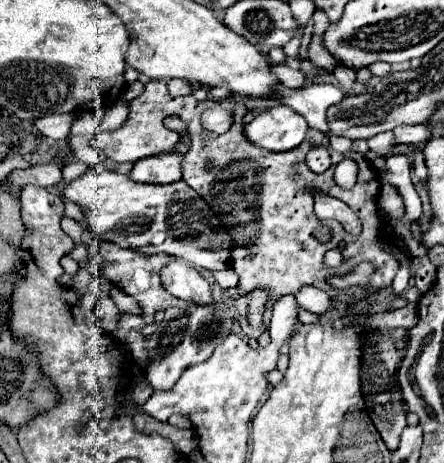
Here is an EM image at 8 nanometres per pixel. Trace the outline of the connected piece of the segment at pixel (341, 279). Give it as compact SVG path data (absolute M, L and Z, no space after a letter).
M360 263L356 267L352 267L346 275L334 275L328 281L332 283L334 289L346 291L346 289L354 289L354 287L368 287L368 277L374 273L374 265L372 263Z

